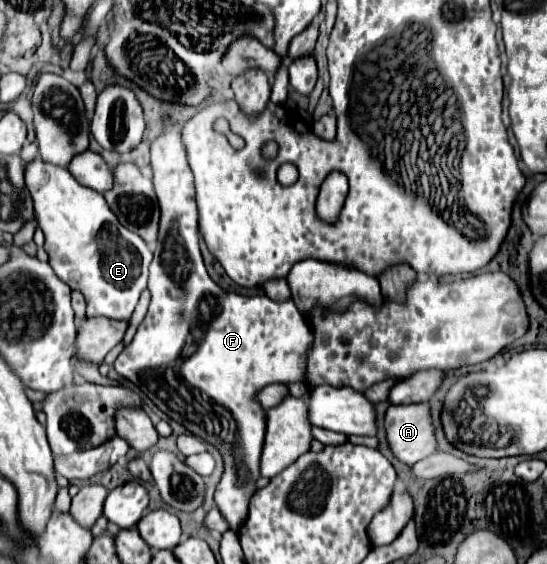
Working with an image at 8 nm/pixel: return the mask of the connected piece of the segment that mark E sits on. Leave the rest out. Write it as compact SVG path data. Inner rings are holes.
M35 158L25 166L27 188L31 190L37 224L45 234L45 252L55 274L83 292L87 300L87 318L105 316L123 320L123 314L133 314L141 292L147 288L149 264L153 252L143 238L121 226L103 194L81 186L69 170L51 166Z

